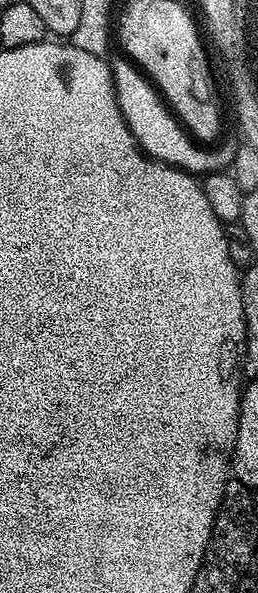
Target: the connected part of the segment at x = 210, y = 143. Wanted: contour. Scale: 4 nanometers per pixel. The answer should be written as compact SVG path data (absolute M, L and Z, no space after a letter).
M116 62L111 70L112 80L116 84L118 106L122 110L133 138L147 155L189 174L219 172L231 165L234 154L242 143L239 131L224 130L214 138L200 136L195 129L186 125L184 119L179 117L179 111L165 101L162 90L158 90L158 84L152 82L151 73L144 64L134 66L134 72L132 72L126 64Z

